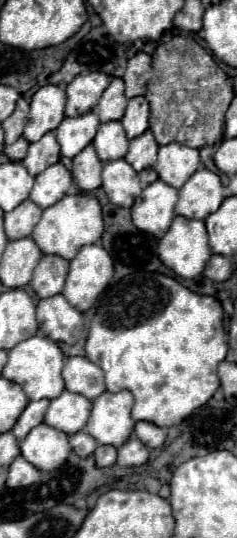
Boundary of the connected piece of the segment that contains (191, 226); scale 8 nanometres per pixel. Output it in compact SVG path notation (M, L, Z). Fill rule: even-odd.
M177 216L169 232L159 240L157 254L161 262L181 278L195 278L203 272L211 250L203 220Z

